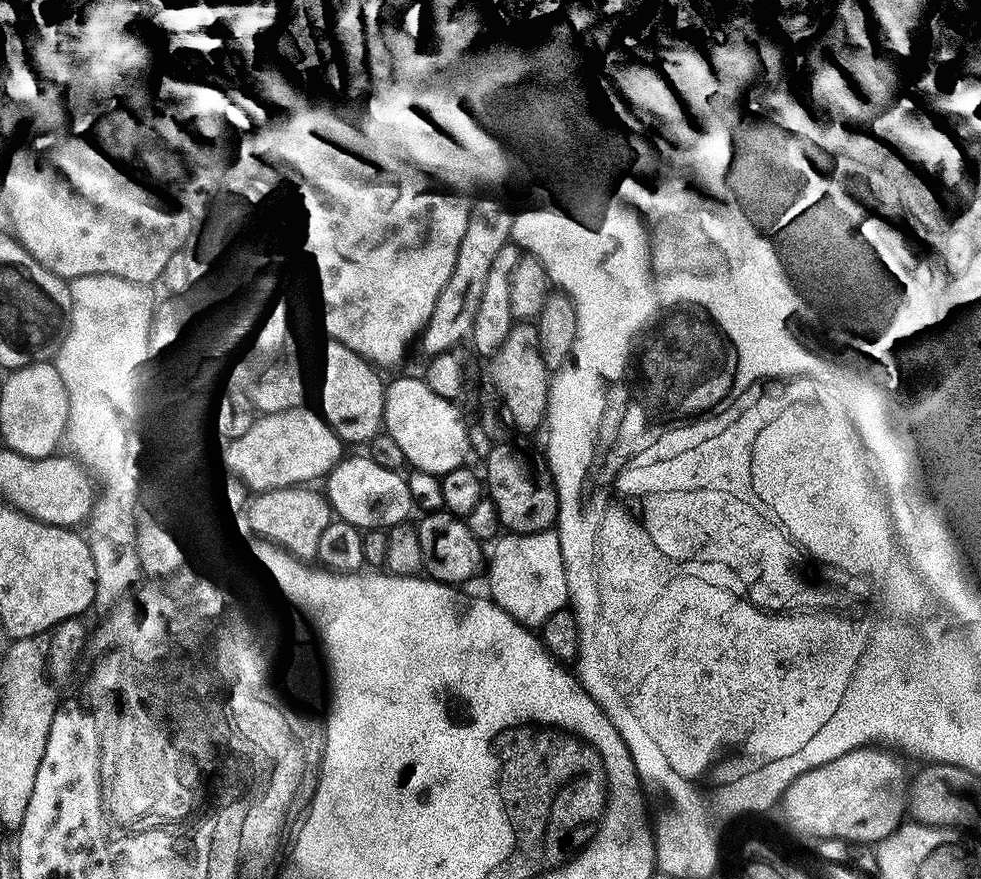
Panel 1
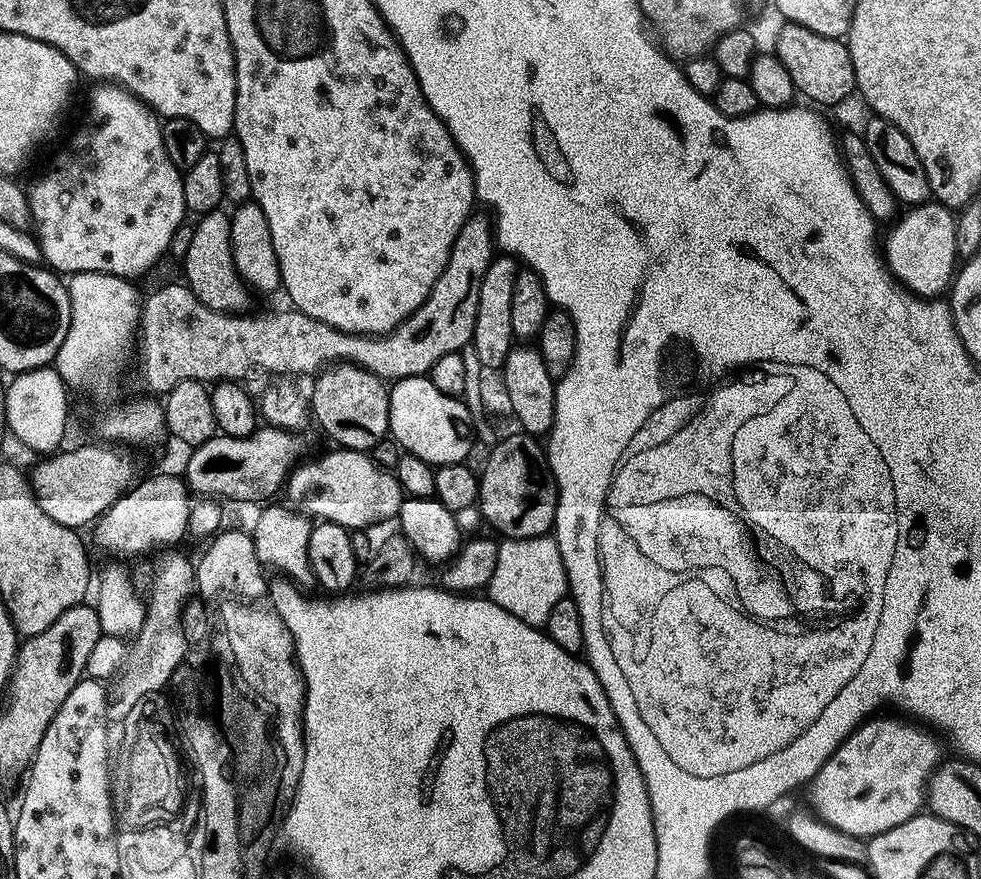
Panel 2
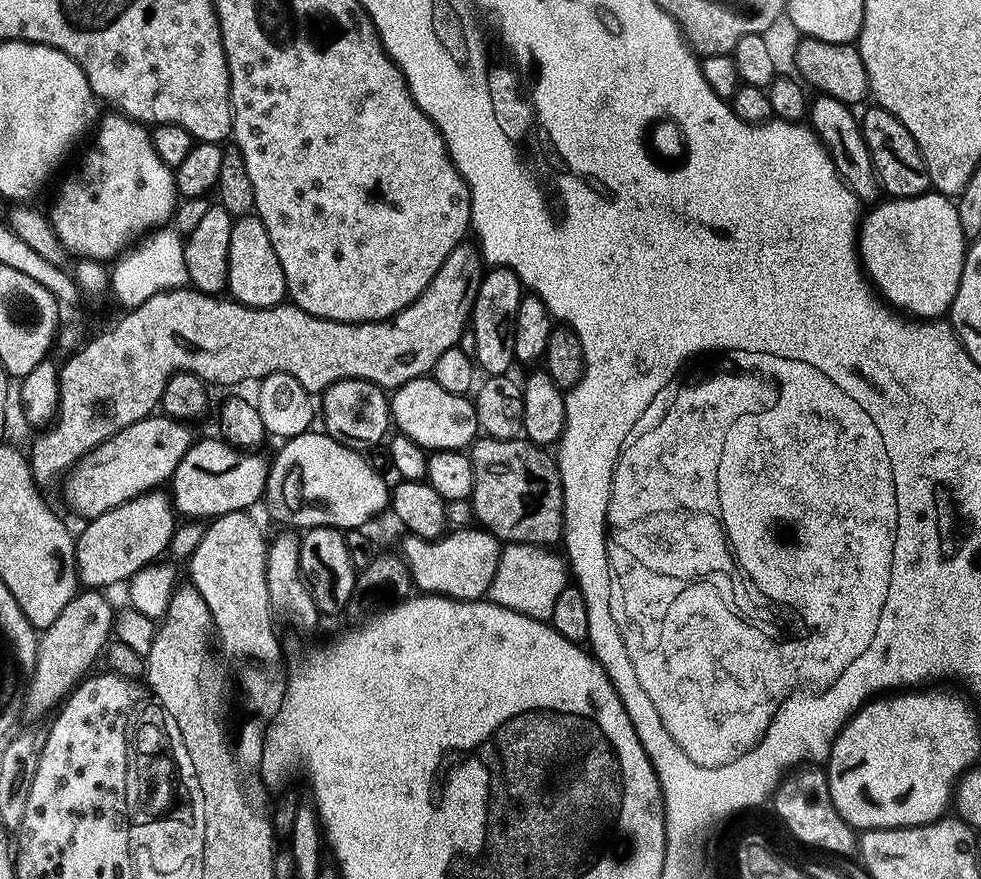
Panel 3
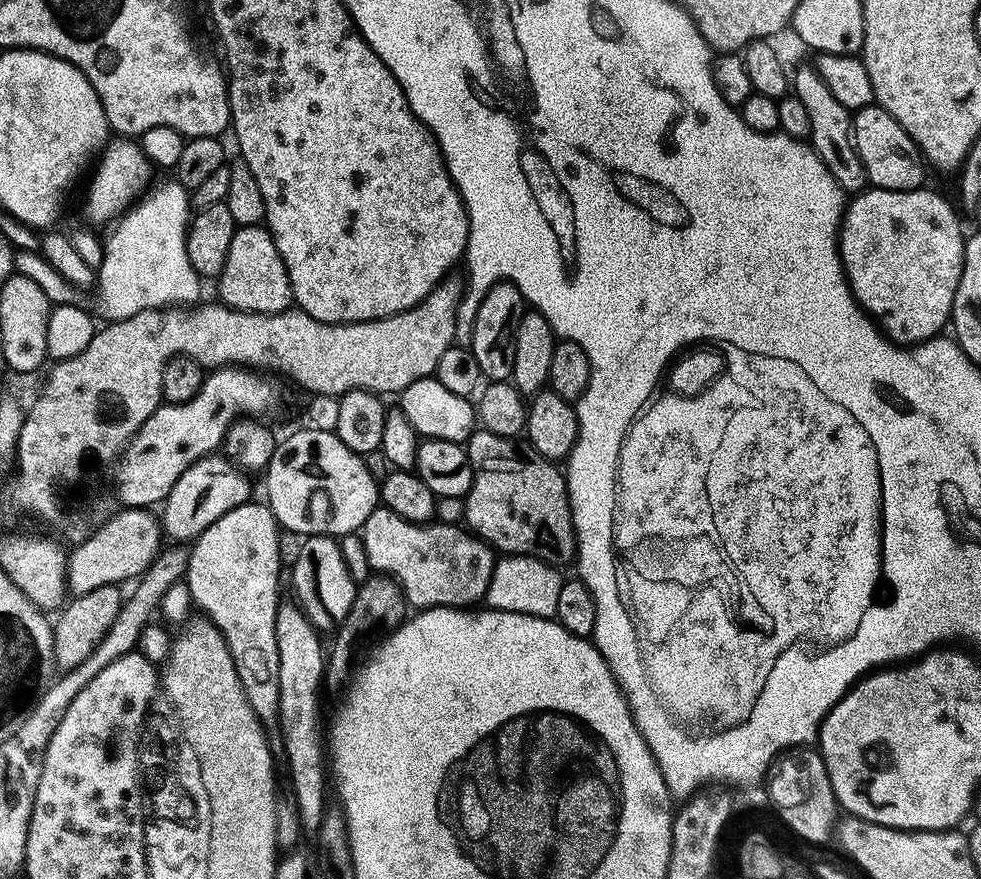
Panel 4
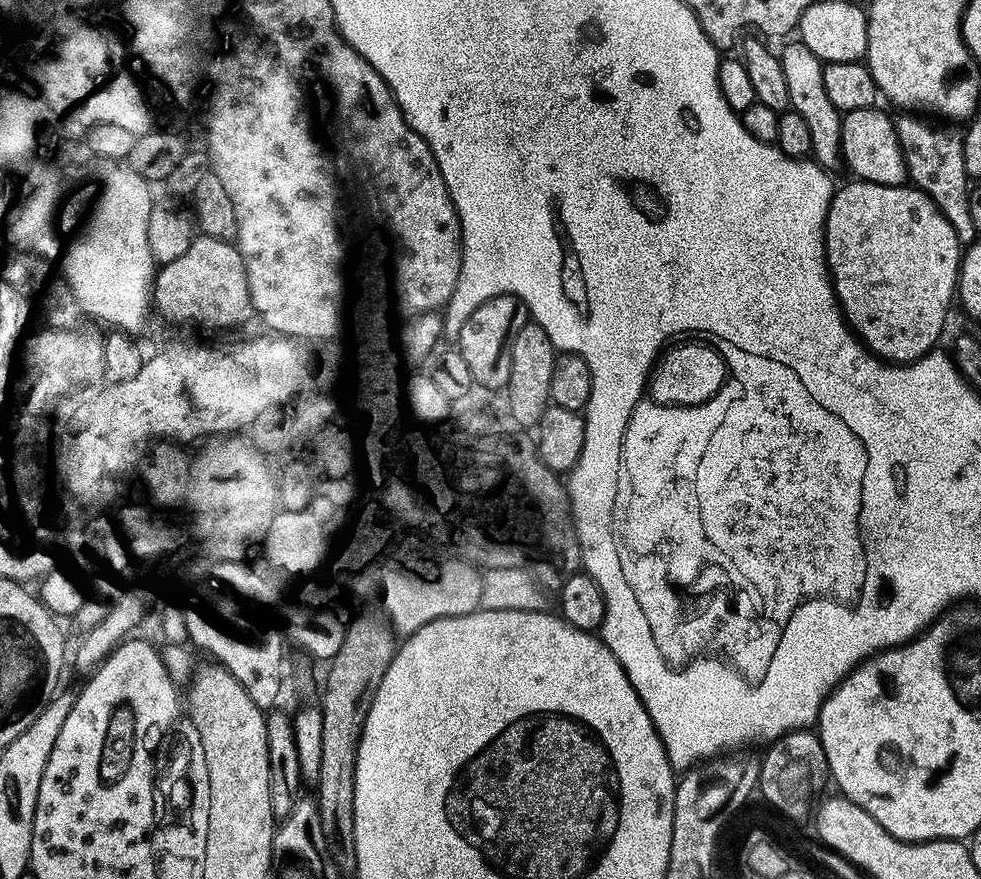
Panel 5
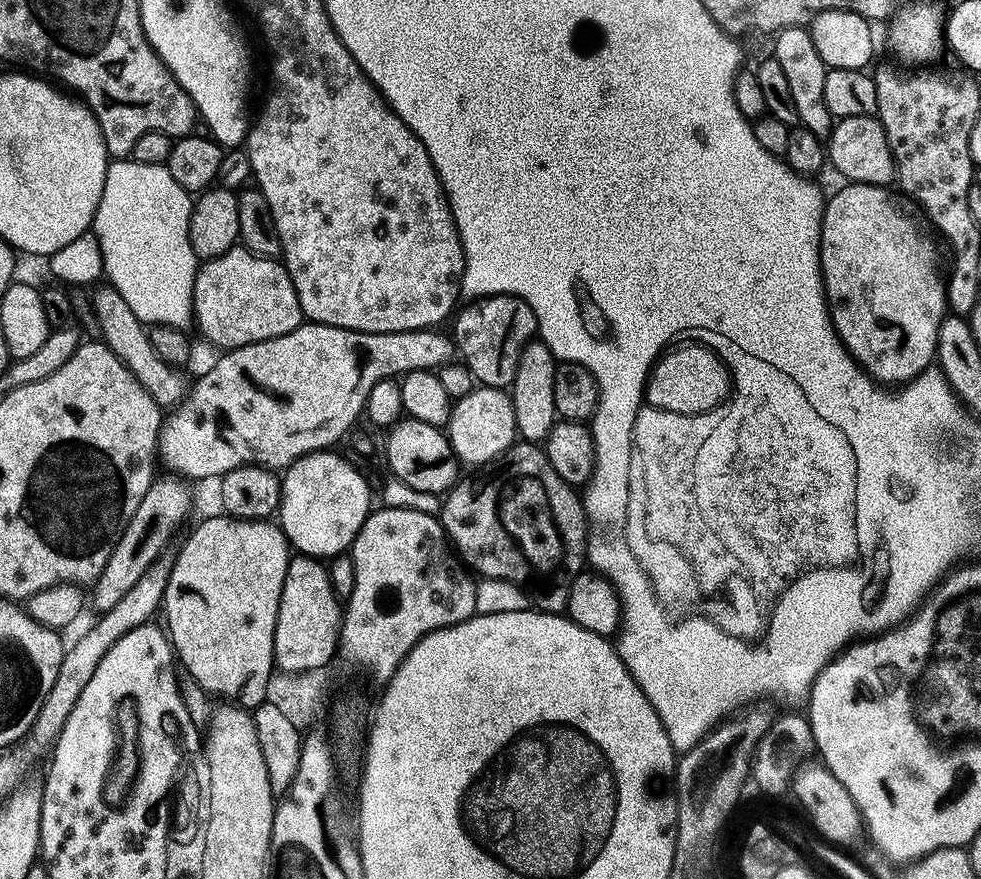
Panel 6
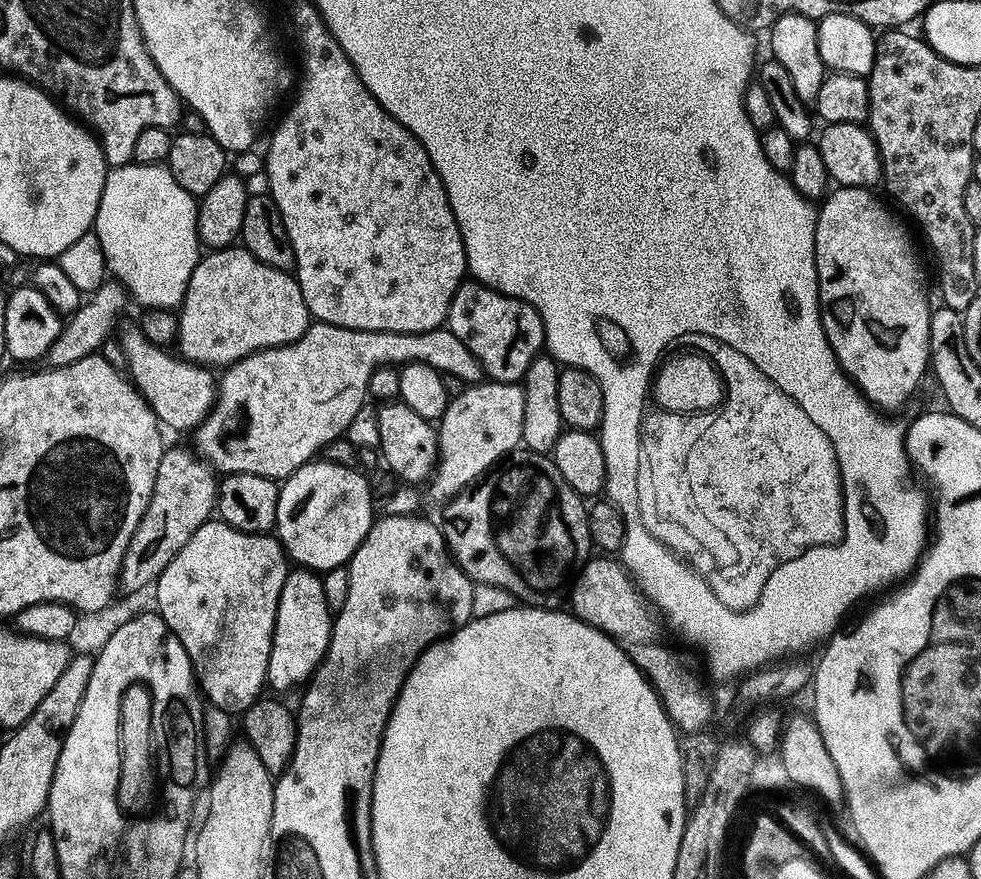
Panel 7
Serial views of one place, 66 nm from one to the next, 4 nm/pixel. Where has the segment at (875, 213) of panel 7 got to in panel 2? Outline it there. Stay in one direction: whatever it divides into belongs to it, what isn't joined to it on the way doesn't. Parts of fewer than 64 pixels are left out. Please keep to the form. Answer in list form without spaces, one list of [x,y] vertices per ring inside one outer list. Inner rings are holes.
[[[935,202],[917,204],[909,207],[905,212],[908,213],[904,217],[901,215],[891,225],[893,228],[889,230],[888,237],[885,240],[883,237],[884,262],[892,271],[892,275],[911,292],[925,298],[939,297],[949,291],[958,268],[956,216],[953,209]]]

